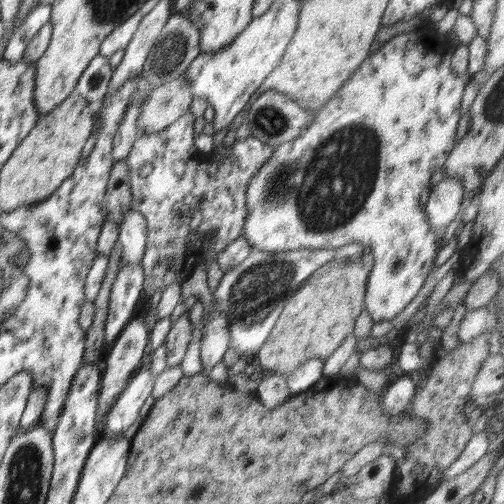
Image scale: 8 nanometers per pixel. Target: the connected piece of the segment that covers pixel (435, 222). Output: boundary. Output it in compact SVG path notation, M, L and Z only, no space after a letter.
M445 176L438 177L438 183L432 187L428 202L424 206L430 228L436 233L445 230L456 218L460 204L464 200L464 185L460 179Z

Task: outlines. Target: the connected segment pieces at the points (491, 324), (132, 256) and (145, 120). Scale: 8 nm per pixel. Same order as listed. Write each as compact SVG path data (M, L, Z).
M497 296L484 308L467 309L458 326L458 332L456 332L456 336L461 343L468 343L484 331L492 331L496 327L496 314L498 314L496 299Z
M130 208L123 214L122 220L117 239L123 247L122 263L140 265L148 240L146 219Z
M185 72L167 84L154 88L140 106L140 117L136 121L138 137L160 132L176 122L190 110L193 100Z

